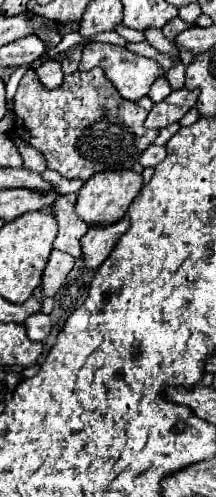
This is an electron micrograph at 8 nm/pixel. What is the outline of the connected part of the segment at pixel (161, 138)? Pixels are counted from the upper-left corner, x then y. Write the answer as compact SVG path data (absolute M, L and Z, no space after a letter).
M174 123L170 126L167 126L166 128L160 129L158 137L154 141L154 144L158 146L165 146L166 143L170 140L170 138L176 134L176 132L179 130L180 124Z

